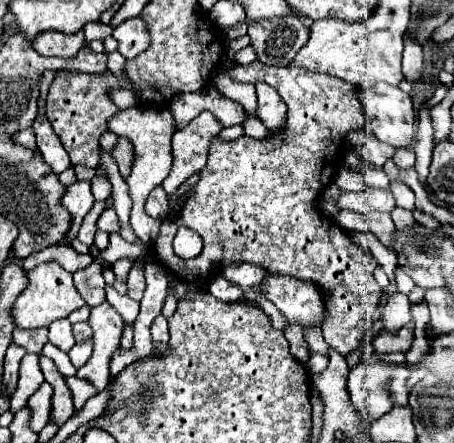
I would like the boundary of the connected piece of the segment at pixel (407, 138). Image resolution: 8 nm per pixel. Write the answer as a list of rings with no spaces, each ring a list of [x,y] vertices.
[[[375,84],[367,90],[357,90],[357,98],[363,106],[365,118],[367,118],[367,130],[381,142],[391,144],[395,148],[409,148],[415,140],[415,110],[413,110],[413,102],[411,96],[405,94],[401,88],[397,86],[387,86],[387,84]]]

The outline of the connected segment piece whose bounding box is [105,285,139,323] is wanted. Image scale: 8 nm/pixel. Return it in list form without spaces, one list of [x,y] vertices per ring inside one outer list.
[[[112,285],[105,286],[106,301],[122,316],[124,322],[133,323],[139,313],[139,302],[120,296]]]

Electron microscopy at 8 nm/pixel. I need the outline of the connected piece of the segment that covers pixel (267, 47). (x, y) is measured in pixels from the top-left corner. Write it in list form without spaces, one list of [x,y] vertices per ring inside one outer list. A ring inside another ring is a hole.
[[[297,14],[271,22],[247,22],[247,26],[257,60],[267,66],[289,66],[309,38],[309,26]]]

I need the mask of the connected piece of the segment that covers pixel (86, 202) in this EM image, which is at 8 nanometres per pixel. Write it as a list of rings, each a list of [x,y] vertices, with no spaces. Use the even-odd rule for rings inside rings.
[[[75,182],[75,184],[71,184],[67,188],[67,192],[65,192],[65,196],[63,196],[61,202],[63,202],[63,206],[73,216],[73,226],[71,226],[69,234],[67,234],[67,238],[63,240],[63,244],[69,244],[77,236],[77,230],[81,226],[83,216],[91,210],[91,206],[95,202],[95,198],[91,194],[91,182]]]

